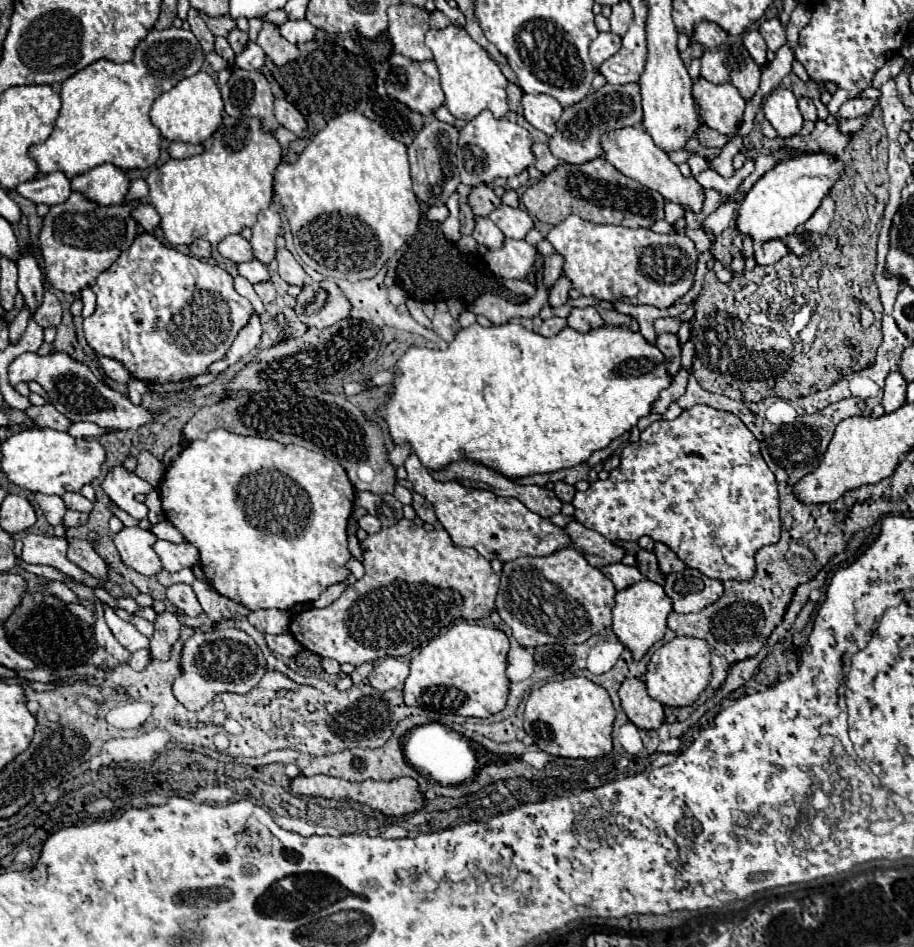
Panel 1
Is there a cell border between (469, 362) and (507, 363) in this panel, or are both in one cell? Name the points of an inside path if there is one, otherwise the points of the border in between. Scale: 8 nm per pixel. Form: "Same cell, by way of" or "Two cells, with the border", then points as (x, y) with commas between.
Same cell, by way of (488, 369)

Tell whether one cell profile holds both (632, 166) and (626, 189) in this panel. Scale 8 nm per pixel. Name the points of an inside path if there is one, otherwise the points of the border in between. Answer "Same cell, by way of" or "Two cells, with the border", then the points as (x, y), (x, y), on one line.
Two cells, with the border (602, 157), (605, 157), (605, 160), (608, 160), (625, 176), (637, 180), (638, 183), (651, 188), (651, 190), (659, 192), (666, 201)

